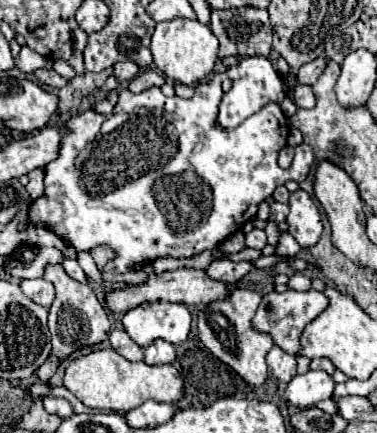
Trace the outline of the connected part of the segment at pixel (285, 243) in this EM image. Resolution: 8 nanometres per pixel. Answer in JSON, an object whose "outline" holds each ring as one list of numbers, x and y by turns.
{"outline":[[282,233,282,237,280,237,280,241,278,241,278,249,276,249,276,253,278,255,298,255,302,251,302,247,300,247,300,243,296,243,296,239,292,239,292,235,290,233]]}

